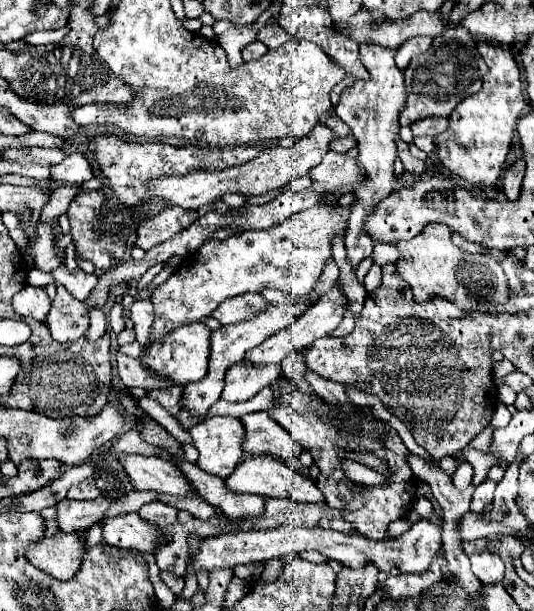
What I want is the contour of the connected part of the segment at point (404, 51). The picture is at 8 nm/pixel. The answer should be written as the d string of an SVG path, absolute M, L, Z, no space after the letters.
M413 37L413 39L409 39L409 41L405 41L399 49L397 49L397 55L395 55L395 61L397 61L397 65L401 67L401 69L405 69L407 65L409 65L409 61L411 61L411 57L413 55L419 55L419 53L425 53L427 49L429 49L429 45L431 45L431 37Z

